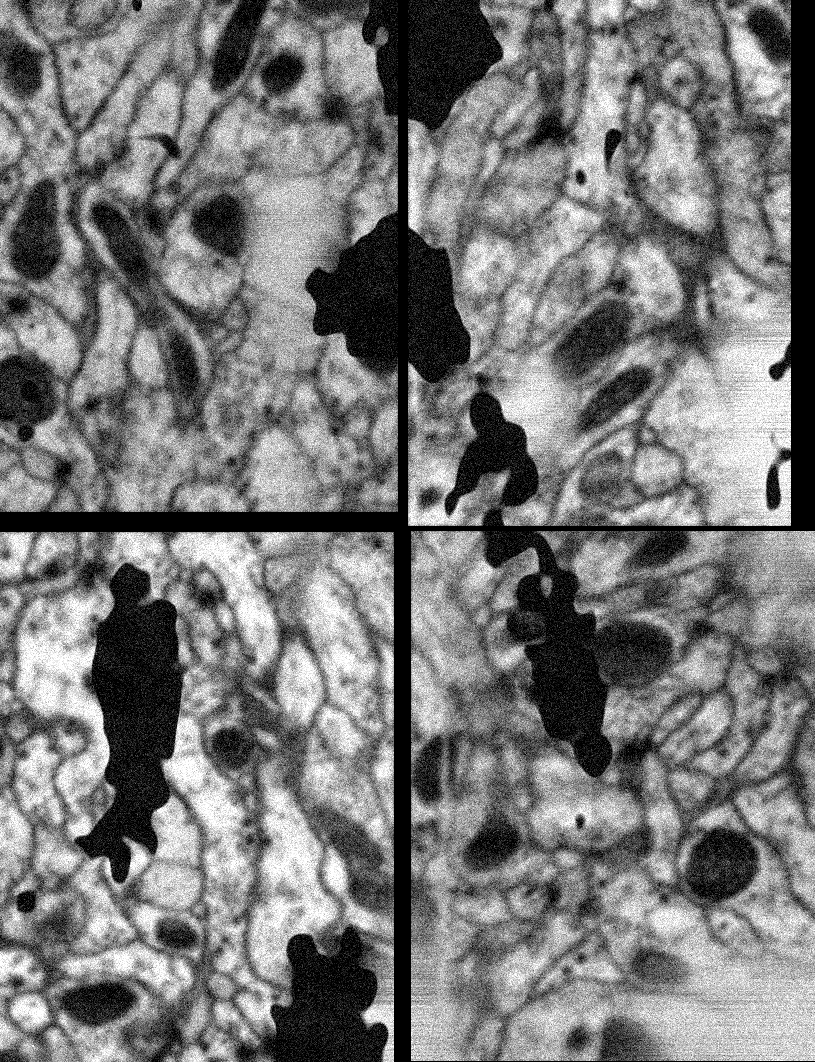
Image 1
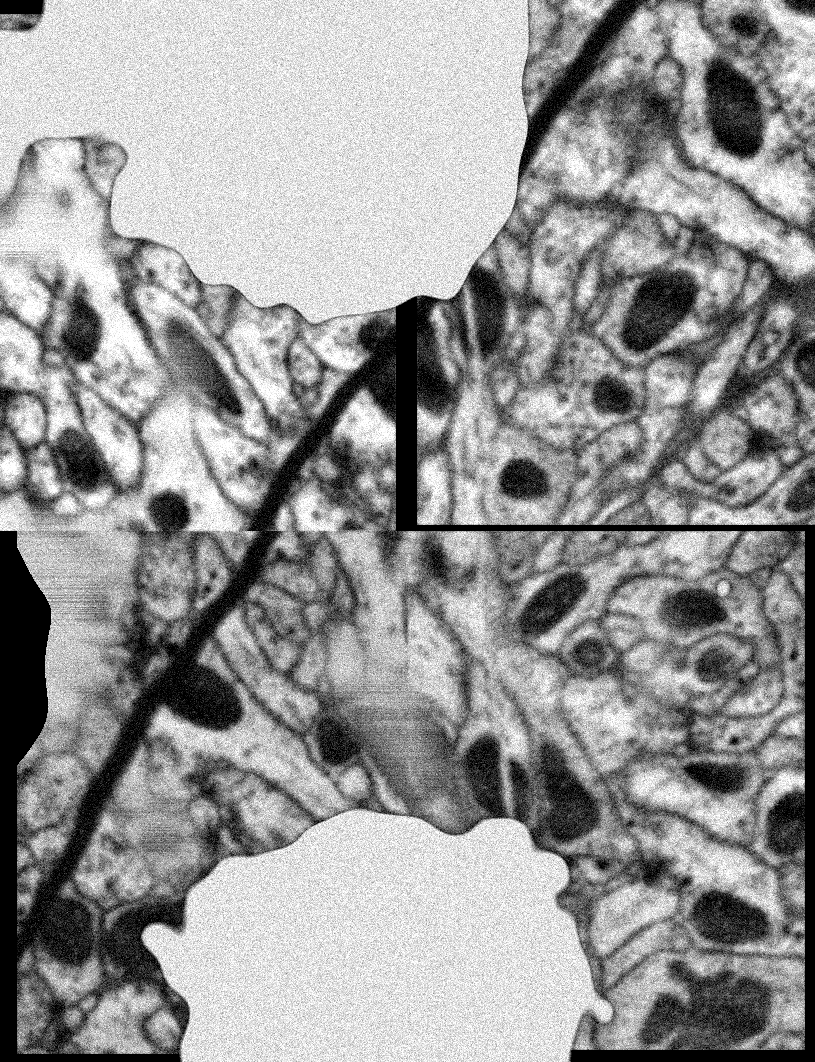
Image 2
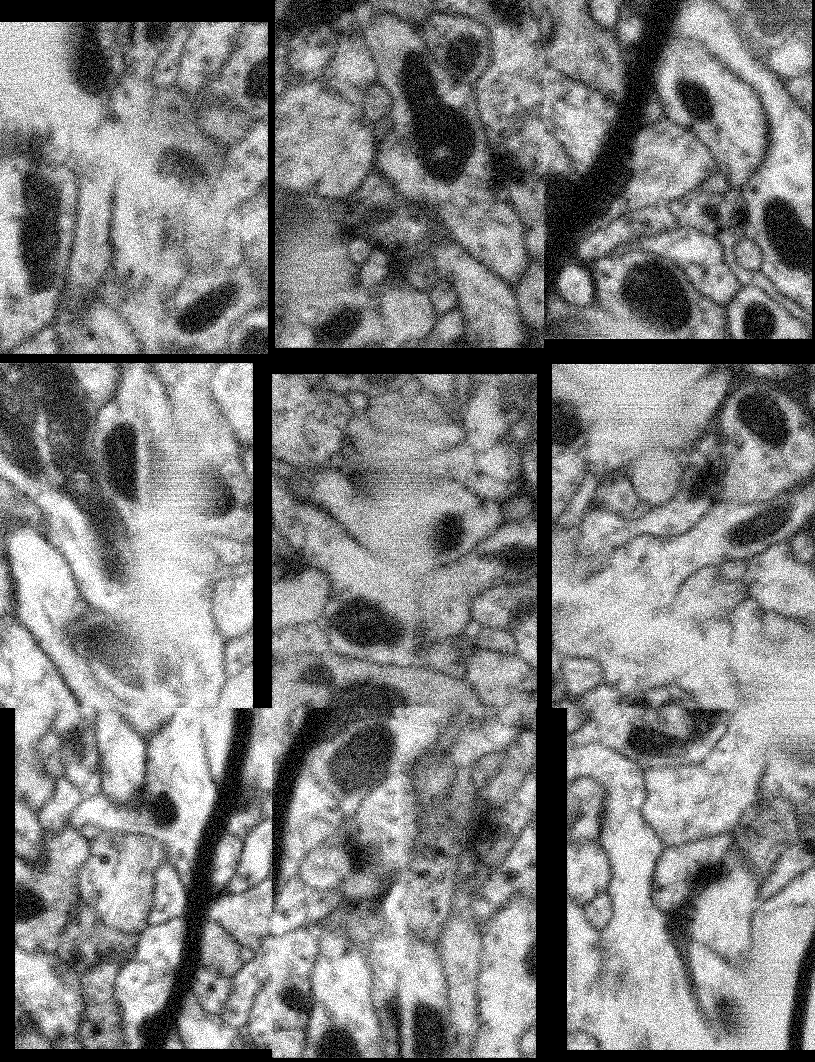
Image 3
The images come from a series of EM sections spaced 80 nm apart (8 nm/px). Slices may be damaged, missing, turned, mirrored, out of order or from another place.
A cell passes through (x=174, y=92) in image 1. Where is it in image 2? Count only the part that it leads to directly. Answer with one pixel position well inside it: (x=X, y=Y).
(x=169, y=258)

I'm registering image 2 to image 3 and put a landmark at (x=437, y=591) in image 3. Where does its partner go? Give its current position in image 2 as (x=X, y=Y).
(x=791, y=878)

